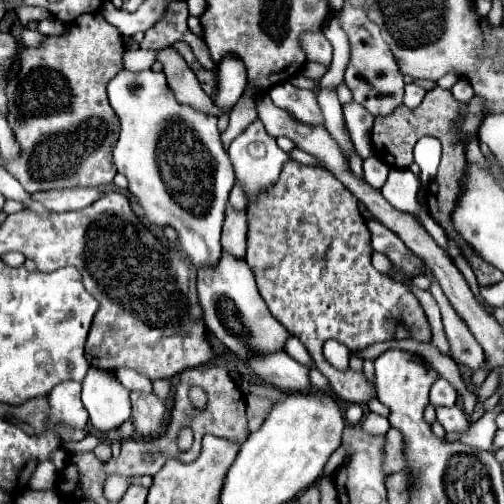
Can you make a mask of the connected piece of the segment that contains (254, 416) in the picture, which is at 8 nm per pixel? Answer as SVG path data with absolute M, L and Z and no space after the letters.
M246 395L245 402L248 413L248 430L255 432L262 426L262 422L264 422L264 418L268 416L268 410L272 408L274 402L262 400L262 398L252 395Z

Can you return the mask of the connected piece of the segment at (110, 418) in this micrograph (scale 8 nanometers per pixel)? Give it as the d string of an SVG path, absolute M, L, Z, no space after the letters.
M90 368L82 382L82 402L96 430L108 432L130 418L130 392L110 372Z

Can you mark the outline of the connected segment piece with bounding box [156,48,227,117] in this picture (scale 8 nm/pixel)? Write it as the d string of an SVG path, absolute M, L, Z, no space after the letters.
M174 48L158 50L156 60L160 60L164 64L164 74L168 78L168 86L172 88L172 92L180 104L188 104L194 110L200 110L204 114L216 117L227 112L214 106L212 98L202 90L200 82L196 82L196 76L192 74L192 70L184 62L184 58L180 58L180 54Z

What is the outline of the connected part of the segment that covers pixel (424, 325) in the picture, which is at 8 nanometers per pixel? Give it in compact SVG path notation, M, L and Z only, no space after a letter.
M288 160L284 162L284 168L280 172L278 182L276 186L272 186L272 190L268 190L268 194L264 194L264 198L260 198L260 202L256 202L256 206L252 206L252 210L246 210L248 214L248 252L246 252L246 264L252 268L254 276L256 276L256 282L258 282L258 292L262 294L264 302L268 304L272 316L276 320L282 322L282 326L296 338L300 338L300 342L306 346L308 354L312 356L314 360L314 366L328 378L334 394L346 402L356 402L356 404L366 404L370 398L372 398L372 386L368 384L366 376L362 372L354 372L354 370L346 370L346 372L340 372L336 370L334 366L330 366L326 362L326 358L322 356L322 346L328 338L334 338L342 344L346 344L348 348L366 348L374 342L384 342L384 340L404 340L404 338L414 338L418 342L430 342L432 338L432 332L430 332L430 324L426 320L426 314L420 306L420 302L416 300L416 296L402 284L402 282L394 282L392 278L388 276L382 276L380 272L376 272L376 268L372 266L370 262L370 256L372 256L372 242L370 242L370 232L366 228L366 220L360 216L360 210L358 210L358 198L348 192L342 182L338 182L338 178L334 178L330 172L326 172L324 168L318 168L318 166L306 166L306 164L300 164L296 160Z

